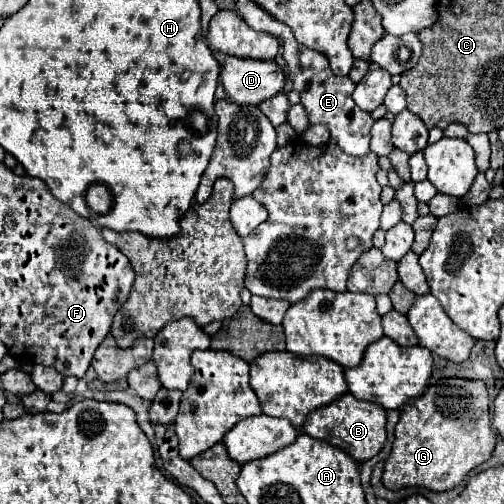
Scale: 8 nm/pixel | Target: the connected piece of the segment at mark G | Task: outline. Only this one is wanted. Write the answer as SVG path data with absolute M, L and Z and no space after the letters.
M447 378L429 386L423 396L401 410L393 450L385 462L381 480L389 490L421 486L445 492L459 486L473 468L487 462L493 448L495 432L485 384L481 380Z

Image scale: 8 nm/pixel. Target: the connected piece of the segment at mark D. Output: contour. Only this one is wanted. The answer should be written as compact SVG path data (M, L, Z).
M229 56L221 68L227 98L237 104L259 104L277 96L285 86L285 72L275 60L245 60Z

